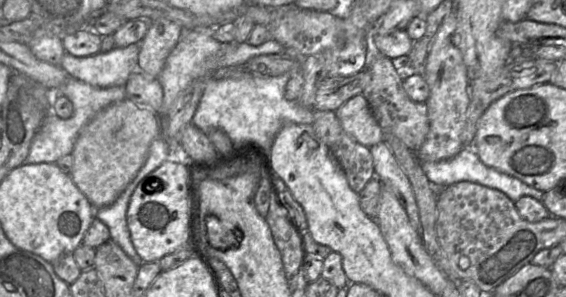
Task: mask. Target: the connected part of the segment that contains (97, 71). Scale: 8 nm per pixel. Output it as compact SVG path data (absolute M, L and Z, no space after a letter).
M135 43L123 48L114 47L108 52L99 52L86 57L76 57L65 52L60 67L62 67L70 77L95 87L108 88L125 85L129 76L138 69L139 46L139 43Z

